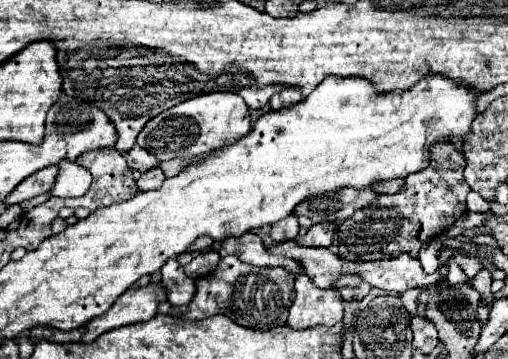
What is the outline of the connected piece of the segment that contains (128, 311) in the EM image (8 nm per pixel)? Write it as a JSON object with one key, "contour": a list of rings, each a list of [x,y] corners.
{"contour":[[[149,284],[139,290],[129,288],[127,292],[123,292],[117,298],[117,302],[105,314],[93,318],[85,326],[85,334],[81,336],[81,342],[93,342],[103,332],[153,318],[157,314],[159,302],[163,302],[163,300],[165,300],[163,284]]]}

